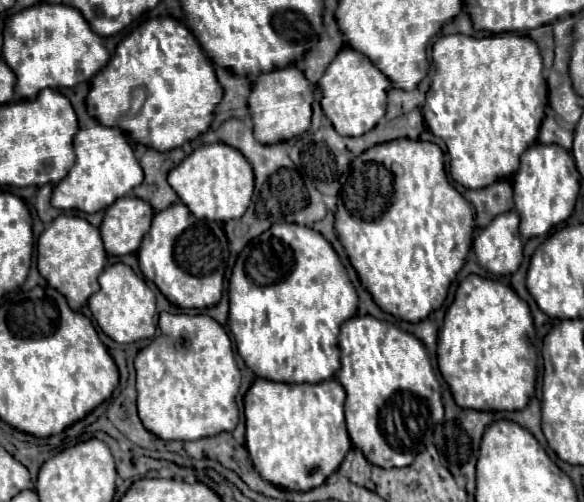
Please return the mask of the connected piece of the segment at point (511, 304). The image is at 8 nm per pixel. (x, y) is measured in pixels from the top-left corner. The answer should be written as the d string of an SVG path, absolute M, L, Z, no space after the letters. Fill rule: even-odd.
M468 275L458 285L438 337L438 369L460 407L480 411L516 411L526 407L536 385L536 349L528 339L528 331L534 331L530 309L512 287L480 275Z

